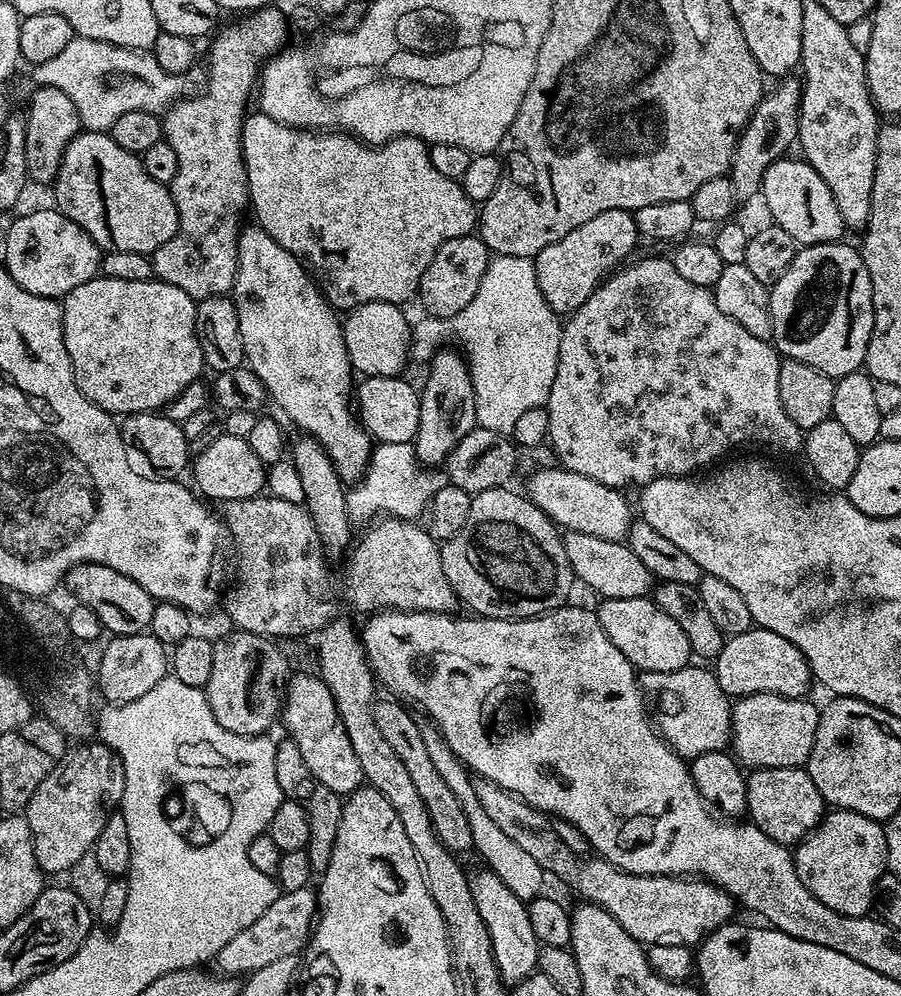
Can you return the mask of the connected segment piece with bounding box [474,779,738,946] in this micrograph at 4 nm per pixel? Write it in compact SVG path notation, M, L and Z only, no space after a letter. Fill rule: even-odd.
M489 780L475 781L478 802L483 809L522 850L526 850L544 868L545 873L557 876L564 884L577 888L583 899L589 904L596 904L606 910L641 946L657 944L658 946L676 946L687 944L699 945L708 933L722 924L729 923L738 912L738 905L730 893L722 890L717 884L703 878L692 876L647 876L622 872L612 867L609 860L595 854L589 860L582 859L581 853L570 850L566 842L558 838L552 829L552 820L522 798L507 792ZM580 860L584 860L580 864Z

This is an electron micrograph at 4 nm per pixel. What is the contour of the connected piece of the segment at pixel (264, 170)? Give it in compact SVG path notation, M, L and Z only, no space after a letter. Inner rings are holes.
M259 110L245 116L242 126L242 150L244 165L248 175L248 199L251 211L256 211L255 223L259 224L278 246L290 250L294 258L303 264L308 275L315 280L329 304L337 310L351 310L366 302L390 302L401 306L407 305L407 300L420 291L420 279L426 274L426 266L434 258L434 254L450 238L462 238L473 235L478 224L478 208L474 201L464 193L458 180L445 178L430 162L429 145L413 136L399 136L385 144L366 144L346 132L339 130L301 130L288 124L278 122Z

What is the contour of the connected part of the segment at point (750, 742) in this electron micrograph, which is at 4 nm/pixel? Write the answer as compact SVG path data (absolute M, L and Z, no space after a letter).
M750 692L747 696L739 697L731 705L731 735L730 752L745 769L754 768L781 768L790 766L799 768L807 761L814 734L818 730L820 708L811 704L811 699L785 700L778 694L765 694L765 692Z

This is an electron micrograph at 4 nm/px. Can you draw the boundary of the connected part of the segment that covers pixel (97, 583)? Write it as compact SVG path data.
M75 564L64 575L63 587L68 587L76 595L75 599L81 604L90 606L94 614L98 614L100 627L112 636L129 636L139 632L149 631L148 623L152 617L152 596L138 586L126 574L118 574L118 570L110 570L110 566L101 564Z

